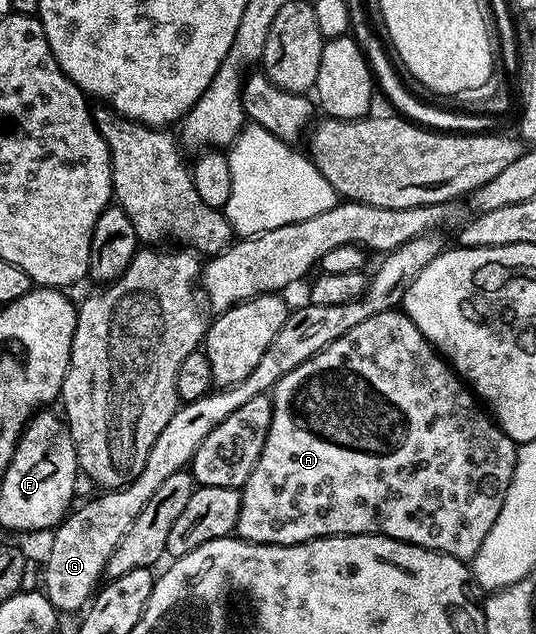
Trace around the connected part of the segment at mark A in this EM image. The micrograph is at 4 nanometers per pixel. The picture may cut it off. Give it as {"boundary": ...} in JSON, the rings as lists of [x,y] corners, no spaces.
{"boundary":[[[394,309],[387,313],[375,313],[375,317],[367,317],[367,321],[359,321],[359,325],[355,325],[355,329],[347,329],[347,333],[343,333],[343,337],[339,337],[331,345],[323,348],[315,357],[303,361],[303,365],[291,369],[291,373],[284,375],[273,386],[271,398],[273,401],[273,416],[267,433],[267,441],[263,445],[263,453],[259,457],[251,477],[247,477],[244,487],[240,488],[241,508],[239,509],[239,521],[236,529],[236,534],[240,538],[245,539],[248,543],[268,543],[274,547],[294,547],[297,543],[306,543],[312,539],[326,539],[329,535],[385,535],[388,539],[398,539],[404,543],[414,543],[432,551],[442,551],[444,555],[450,555],[462,561],[472,561],[475,553],[479,553],[479,545],[483,545],[484,539],[487,538],[487,533],[491,533],[491,525],[495,525],[495,517],[499,517],[499,509],[503,509],[503,501],[507,497],[507,489],[511,485],[511,477],[517,464],[518,444],[502,433],[501,428],[486,414],[482,404],[478,402],[472,390],[463,382],[461,376],[442,358],[437,348],[429,344],[423,337],[421,330],[409,320],[404,310]]]}

